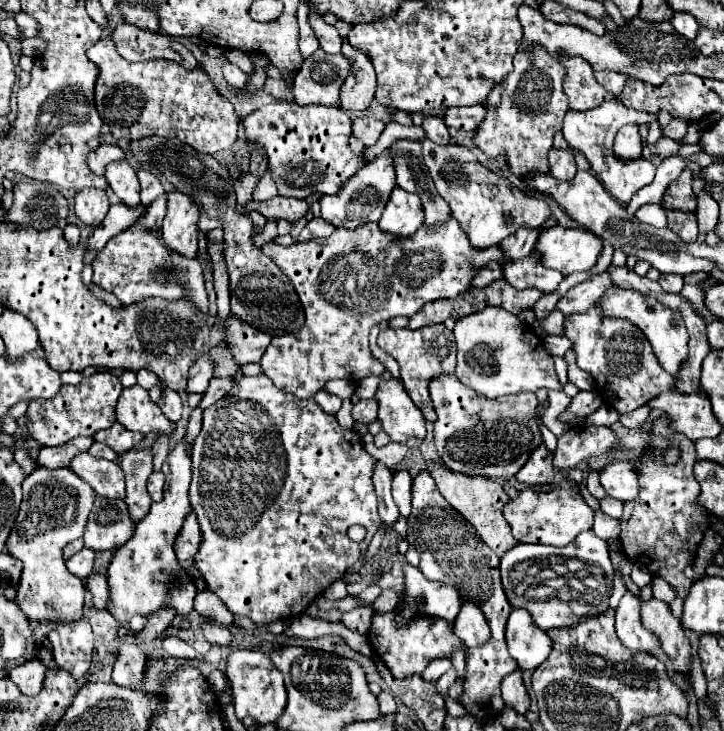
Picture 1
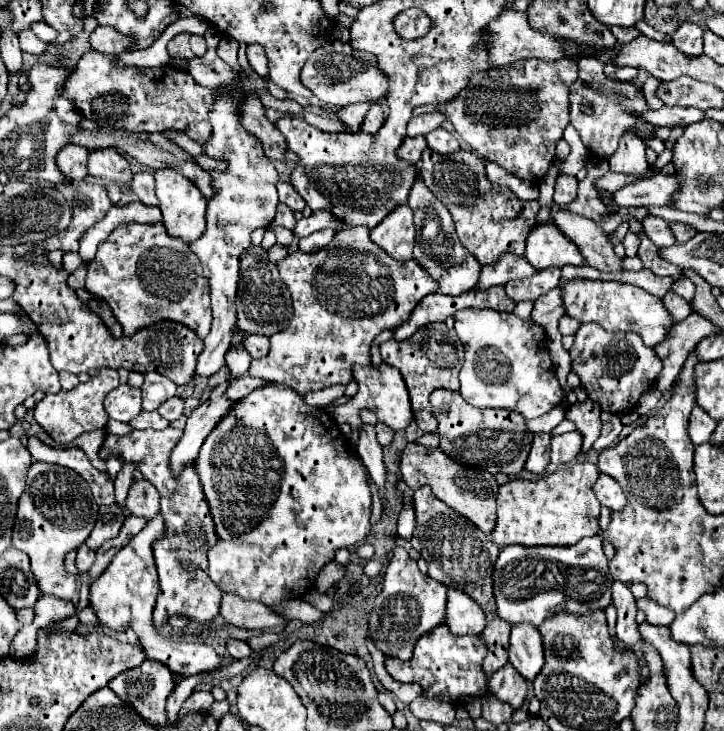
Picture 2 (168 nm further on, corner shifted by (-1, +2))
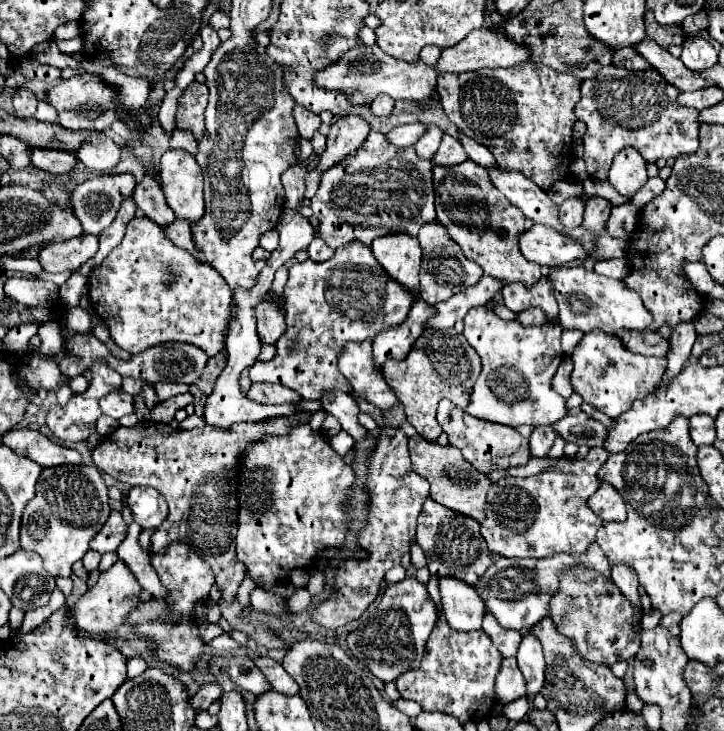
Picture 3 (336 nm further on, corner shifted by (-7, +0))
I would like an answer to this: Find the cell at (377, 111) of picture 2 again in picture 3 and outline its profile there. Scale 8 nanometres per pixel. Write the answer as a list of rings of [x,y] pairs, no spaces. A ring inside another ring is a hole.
[[[380,96],[380,98],[376,98],[376,100],[370,104],[370,112],[372,112],[374,116],[378,116],[378,118],[384,118],[384,116],[392,114],[392,108],[394,108],[394,102],[392,102],[392,98],[388,98],[388,96]]]

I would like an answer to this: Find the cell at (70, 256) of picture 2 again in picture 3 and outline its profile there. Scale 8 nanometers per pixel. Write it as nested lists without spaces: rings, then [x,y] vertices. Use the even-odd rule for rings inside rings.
[[[74,270],[72,276],[66,280],[64,286],[60,286],[60,300],[68,306],[68,308],[74,308],[78,306],[80,302],[80,296],[86,292],[86,278]]]

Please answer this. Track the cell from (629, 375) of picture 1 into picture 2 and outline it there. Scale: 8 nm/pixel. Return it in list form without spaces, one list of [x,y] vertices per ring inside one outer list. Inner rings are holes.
[[[594,322],[580,326],[568,352],[572,356],[572,372],[578,374],[582,388],[588,392],[588,398],[600,404],[602,412],[610,414],[632,410],[638,404],[640,396],[648,388],[652,388],[656,376],[662,370],[662,362],[658,360],[654,350],[646,348],[642,344],[642,338],[634,336],[634,332],[632,336],[614,336],[604,328],[598,328],[598,324]]]

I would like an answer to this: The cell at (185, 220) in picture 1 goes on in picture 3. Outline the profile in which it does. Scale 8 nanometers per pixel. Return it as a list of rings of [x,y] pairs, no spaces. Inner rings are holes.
[[[168,150],[160,160],[160,188],[180,220],[198,222],[204,216],[202,170],[186,150]]]

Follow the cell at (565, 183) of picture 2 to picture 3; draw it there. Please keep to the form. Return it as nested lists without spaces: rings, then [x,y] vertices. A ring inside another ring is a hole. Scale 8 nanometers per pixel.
[[[572,196],[560,204],[560,220],[566,228],[576,228],[582,224],[584,200],[580,196]]]

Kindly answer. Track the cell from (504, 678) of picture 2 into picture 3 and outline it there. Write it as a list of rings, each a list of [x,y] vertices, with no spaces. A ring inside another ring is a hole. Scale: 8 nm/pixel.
[[[516,658],[502,660],[502,668],[496,676],[496,698],[500,704],[508,704],[512,700],[518,700],[526,694],[524,676],[520,674],[520,668],[516,664]]]

